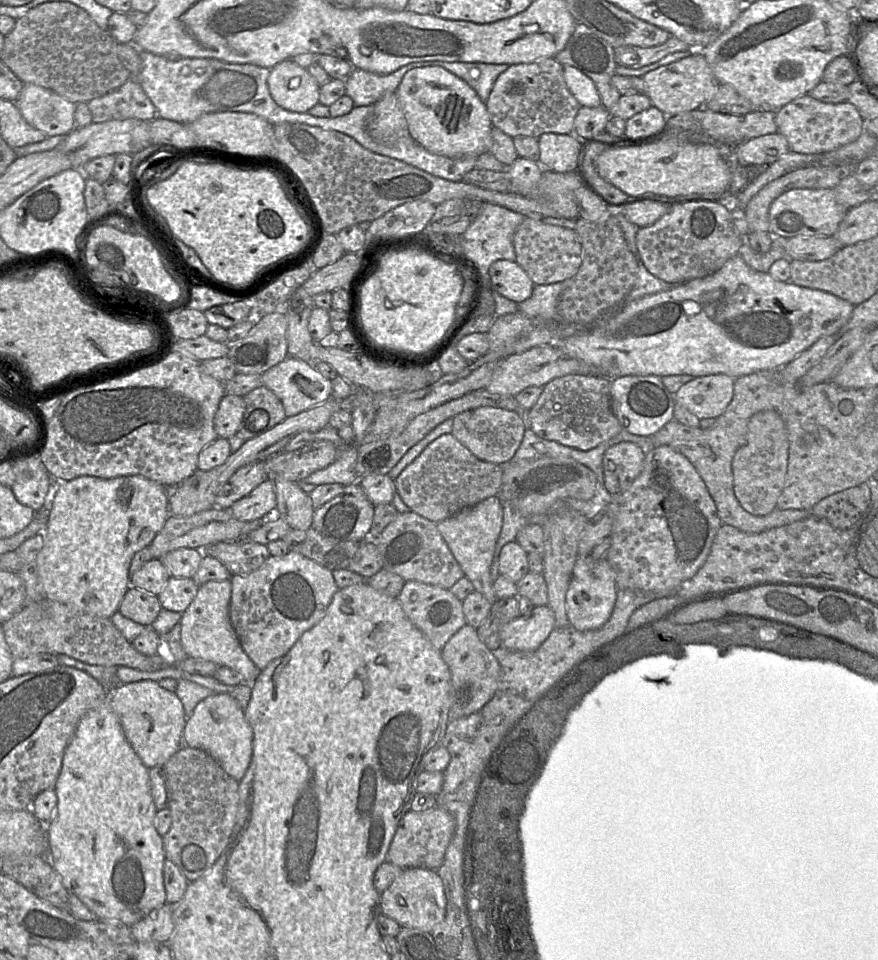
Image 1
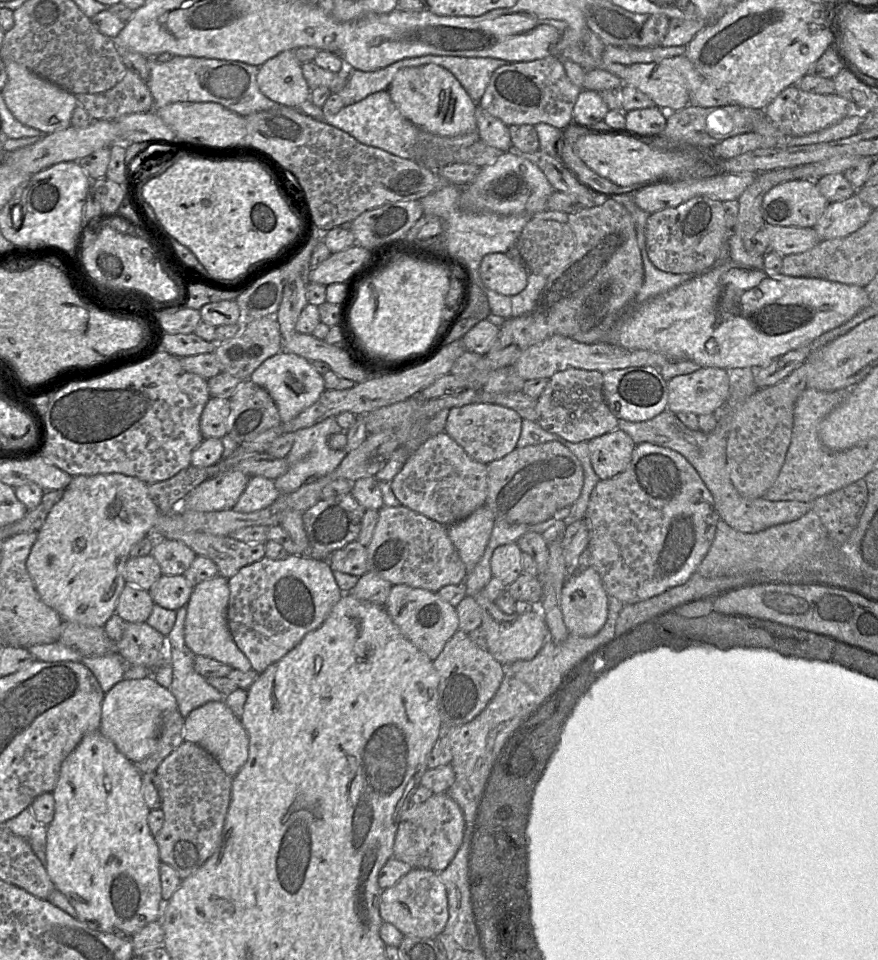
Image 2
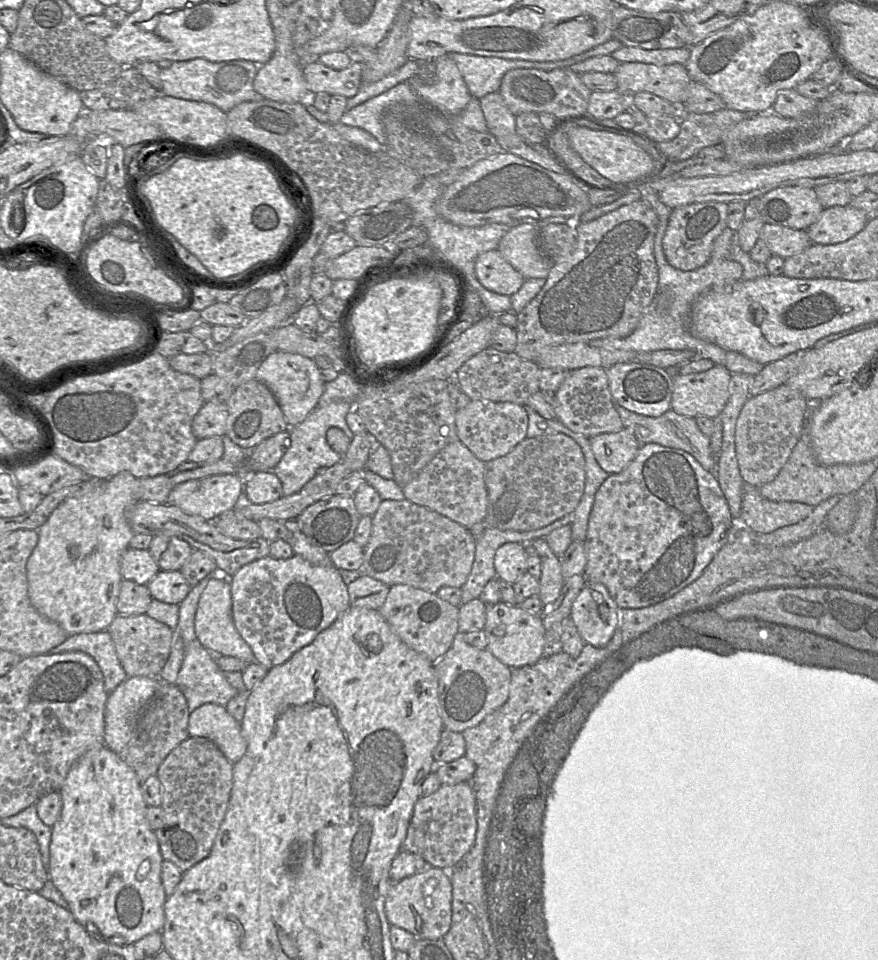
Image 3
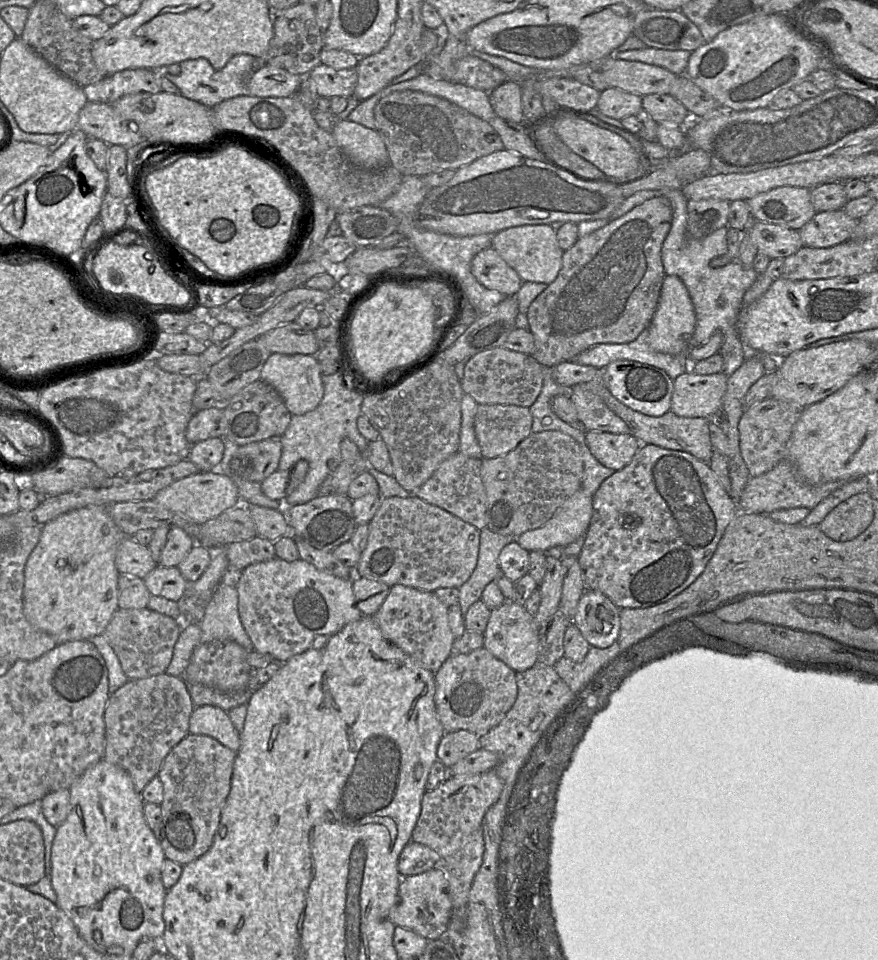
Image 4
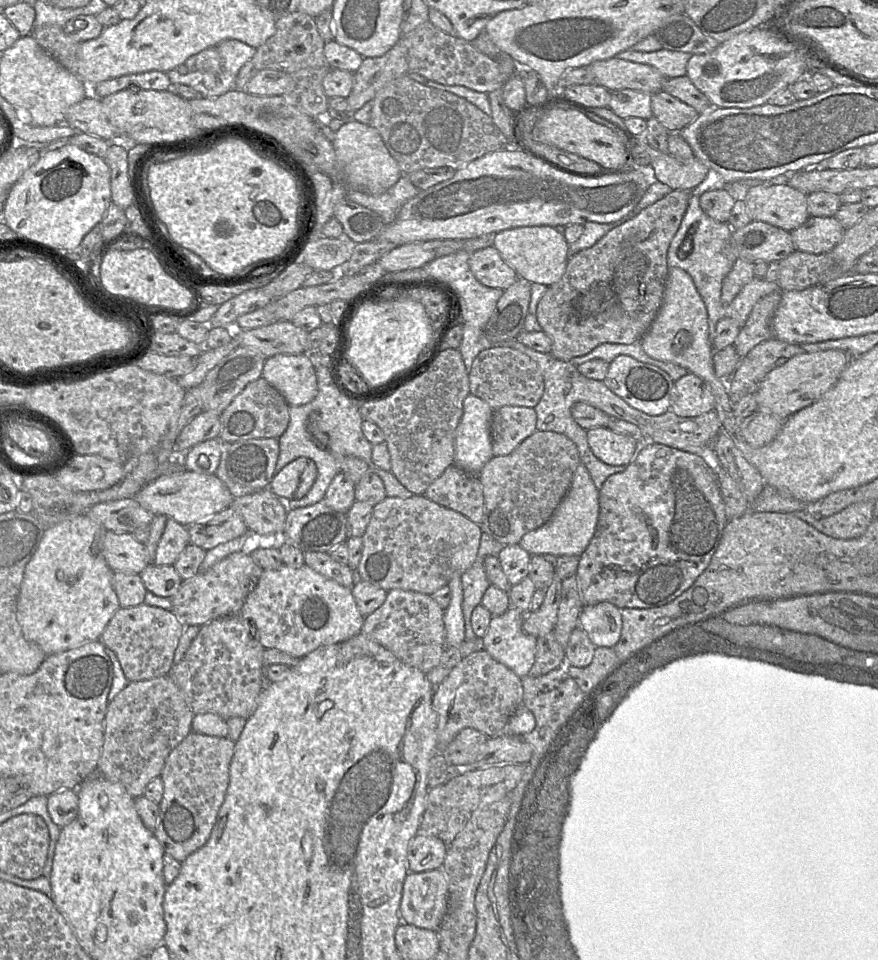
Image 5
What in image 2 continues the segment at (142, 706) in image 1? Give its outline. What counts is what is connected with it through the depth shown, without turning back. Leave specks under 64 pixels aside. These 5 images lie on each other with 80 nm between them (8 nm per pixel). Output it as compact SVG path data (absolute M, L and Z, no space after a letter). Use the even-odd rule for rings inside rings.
M153 675L123 679L105 693L100 732L129 760L138 763L156 750L163 715L177 707L173 693L156 682Z

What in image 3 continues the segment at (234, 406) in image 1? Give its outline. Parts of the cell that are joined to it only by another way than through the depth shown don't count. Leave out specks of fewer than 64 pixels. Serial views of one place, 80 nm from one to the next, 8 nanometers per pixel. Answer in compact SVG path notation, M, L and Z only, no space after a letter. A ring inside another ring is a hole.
M205 402L192 421L192 431L197 439L222 437L227 432L228 410L226 403Z

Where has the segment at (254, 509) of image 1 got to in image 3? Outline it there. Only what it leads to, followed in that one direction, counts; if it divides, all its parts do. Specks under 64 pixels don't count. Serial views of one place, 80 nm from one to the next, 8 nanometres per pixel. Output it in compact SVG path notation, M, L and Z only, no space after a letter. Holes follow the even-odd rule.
M273 471L251 473L244 476L243 501L265 504L283 497L282 484Z

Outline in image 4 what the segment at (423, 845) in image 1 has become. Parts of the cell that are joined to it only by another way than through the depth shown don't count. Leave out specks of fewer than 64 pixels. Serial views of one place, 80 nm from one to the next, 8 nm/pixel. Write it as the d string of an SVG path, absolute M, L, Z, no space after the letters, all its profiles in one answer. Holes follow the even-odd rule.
M494 770L480 774L452 775L422 797L421 810L411 841L434 850L441 859L454 854L482 825L484 814L499 799L503 782Z

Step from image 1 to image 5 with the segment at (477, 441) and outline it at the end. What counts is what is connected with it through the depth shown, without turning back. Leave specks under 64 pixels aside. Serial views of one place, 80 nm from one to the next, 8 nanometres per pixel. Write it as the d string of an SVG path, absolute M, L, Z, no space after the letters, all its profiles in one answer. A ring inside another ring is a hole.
M502 406L493 410L490 422L492 453L511 453L536 431L536 412L524 406Z

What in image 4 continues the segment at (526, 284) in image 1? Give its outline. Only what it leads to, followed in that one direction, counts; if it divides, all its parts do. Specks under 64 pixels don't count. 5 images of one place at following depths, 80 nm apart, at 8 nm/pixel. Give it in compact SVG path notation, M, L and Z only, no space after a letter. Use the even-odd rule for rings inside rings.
M491 246L480 251L472 260L471 271L477 281L506 297L515 296L523 280Z

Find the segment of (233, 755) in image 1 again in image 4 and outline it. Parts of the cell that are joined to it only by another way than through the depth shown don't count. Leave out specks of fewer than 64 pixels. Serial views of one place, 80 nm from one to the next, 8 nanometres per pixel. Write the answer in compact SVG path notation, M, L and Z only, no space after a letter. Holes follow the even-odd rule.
M212 705L194 708L189 719L189 733L208 735L236 753L241 745L240 733L228 713Z

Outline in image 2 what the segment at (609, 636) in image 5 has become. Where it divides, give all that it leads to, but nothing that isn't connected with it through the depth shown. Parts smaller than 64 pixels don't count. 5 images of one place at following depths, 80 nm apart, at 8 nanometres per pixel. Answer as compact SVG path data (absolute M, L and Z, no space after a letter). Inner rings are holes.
M594 567L568 576L561 606L570 633L593 636L602 629L608 618L609 596Z

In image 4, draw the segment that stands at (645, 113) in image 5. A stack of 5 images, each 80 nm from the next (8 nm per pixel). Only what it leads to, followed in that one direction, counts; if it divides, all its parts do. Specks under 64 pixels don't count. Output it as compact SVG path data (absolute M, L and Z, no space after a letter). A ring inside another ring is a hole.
M609 87L600 93L596 108L604 115L621 121L642 110L642 97Z

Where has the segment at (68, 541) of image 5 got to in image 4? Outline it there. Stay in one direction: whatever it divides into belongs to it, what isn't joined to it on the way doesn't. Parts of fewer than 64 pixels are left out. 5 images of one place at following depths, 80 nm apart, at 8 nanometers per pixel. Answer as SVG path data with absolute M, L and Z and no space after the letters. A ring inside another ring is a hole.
M86 506L59 515L42 526L40 539L31 552L24 568L23 613L26 619L37 629L51 635L57 644L66 642L89 640L93 636L101 635L113 614L118 609L118 578L119 572L115 566L117 547L124 535L111 518L107 506Z

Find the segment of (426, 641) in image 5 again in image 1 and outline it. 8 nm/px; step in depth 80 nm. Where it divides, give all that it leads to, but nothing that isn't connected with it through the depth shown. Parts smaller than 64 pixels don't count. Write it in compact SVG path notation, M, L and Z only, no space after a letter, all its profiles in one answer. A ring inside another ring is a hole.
M407 581L404 583L397 599L411 623L438 650L442 651L447 641L466 624L462 601L449 589L418 581Z

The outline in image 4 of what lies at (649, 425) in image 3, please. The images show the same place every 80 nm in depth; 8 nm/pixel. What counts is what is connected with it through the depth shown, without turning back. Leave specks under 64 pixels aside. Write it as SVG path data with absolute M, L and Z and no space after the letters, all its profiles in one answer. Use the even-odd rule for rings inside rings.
M603 384L600 397L607 407L621 418L629 428L630 433L641 443L648 443L662 448L684 451L692 454L702 462L708 463L712 455L712 444L709 436L709 418L681 417L671 410L662 416L649 416L632 410L618 401Z

